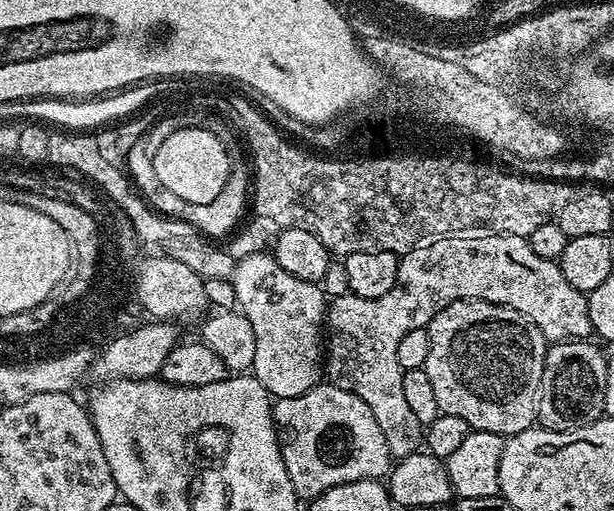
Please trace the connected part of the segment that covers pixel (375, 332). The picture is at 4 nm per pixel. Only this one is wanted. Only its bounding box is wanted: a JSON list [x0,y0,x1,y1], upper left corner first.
[324,235,594,460]

